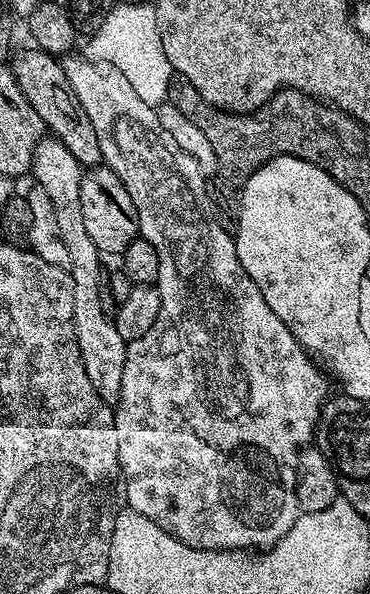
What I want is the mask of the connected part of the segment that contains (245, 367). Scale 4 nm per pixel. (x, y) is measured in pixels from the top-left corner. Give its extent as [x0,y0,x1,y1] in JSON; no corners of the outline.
[65,57,329,550]

